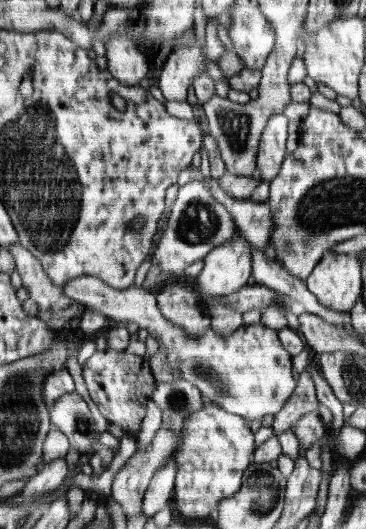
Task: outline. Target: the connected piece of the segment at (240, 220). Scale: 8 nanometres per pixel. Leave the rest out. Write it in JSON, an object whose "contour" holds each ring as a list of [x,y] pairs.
{"contour":[[[193,165],[183,175],[179,176],[179,186],[188,184],[191,180],[208,182],[209,193],[217,202],[225,205],[225,208],[230,211],[246,241],[268,252],[267,240],[274,231],[274,224],[270,217],[271,209],[269,209],[267,201],[253,203],[250,199],[239,200],[229,197],[229,193],[221,189],[217,178],[210,177],[210,179],[206,179],[201,171],[193,168]]]}

